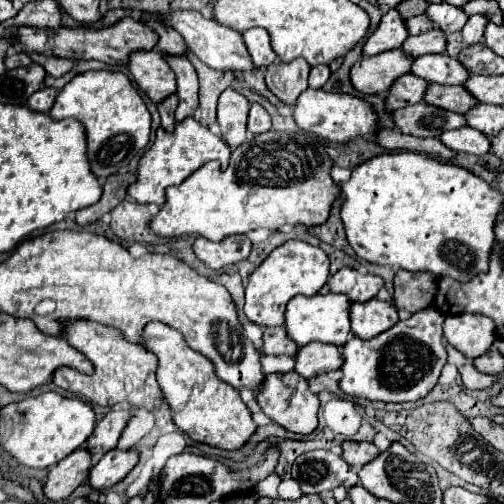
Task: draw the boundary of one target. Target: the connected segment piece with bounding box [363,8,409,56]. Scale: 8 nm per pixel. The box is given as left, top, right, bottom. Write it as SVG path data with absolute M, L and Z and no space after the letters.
M389 8L383 14L383 18L381 18L379 28L365 42L363 54L375 56L379 52L387 52L387 50L393 50L393 48L401 48L403 42L407 40L407 36L409 36L409 32L405 28L403 16L395 8Z

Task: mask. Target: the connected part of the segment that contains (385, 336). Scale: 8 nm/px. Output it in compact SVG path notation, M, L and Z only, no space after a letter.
M425 308L415 312L409 320L399 320L389 330L371 340L353 336L343 346L343 378L339 388L353 398L381 400L381 402L417 402L427 396L439 380L441 368L447 362L447 350L443 344L443 320L445 316L437 308Z

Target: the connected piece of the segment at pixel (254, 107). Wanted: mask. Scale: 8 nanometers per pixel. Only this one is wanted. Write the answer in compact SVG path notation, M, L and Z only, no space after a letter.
M251 104L249 108L249 120L247 120L247 128L255 134L263 134L271 130L271 118L267 114L267 110L261 104Z

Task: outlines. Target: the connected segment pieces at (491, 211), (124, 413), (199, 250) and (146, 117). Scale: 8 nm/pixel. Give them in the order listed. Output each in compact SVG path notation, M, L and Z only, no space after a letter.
M393 152L359 164L351 172L351 178L339 184L339 190L343 198L341 220L345 234L359 258L411 272L427 270L435 276L451 276L459 282L467 282L479 272L487 272L489 250L495 242L495 216L501 208L503 196L469 170L439 162L425 154Z
M109 410L97 424L93 434L85 442L85 450L89 454L105 454L117 446L117 440L121 436L121 430L129 422L131 412L129 410Z
M235 234L235 236L227 236L221 242L197 238L193 248L201 262L205 262L213 270L219 270L223 266L247 260L247 256L251 254L253 242L245 234Z
M91 70L77 74L63 86L49 116L53 120L73 118L85 126L89 166L101 184L111 174L125 172L133 156L137 156L149 142L151 114L129 78L121 72Z

